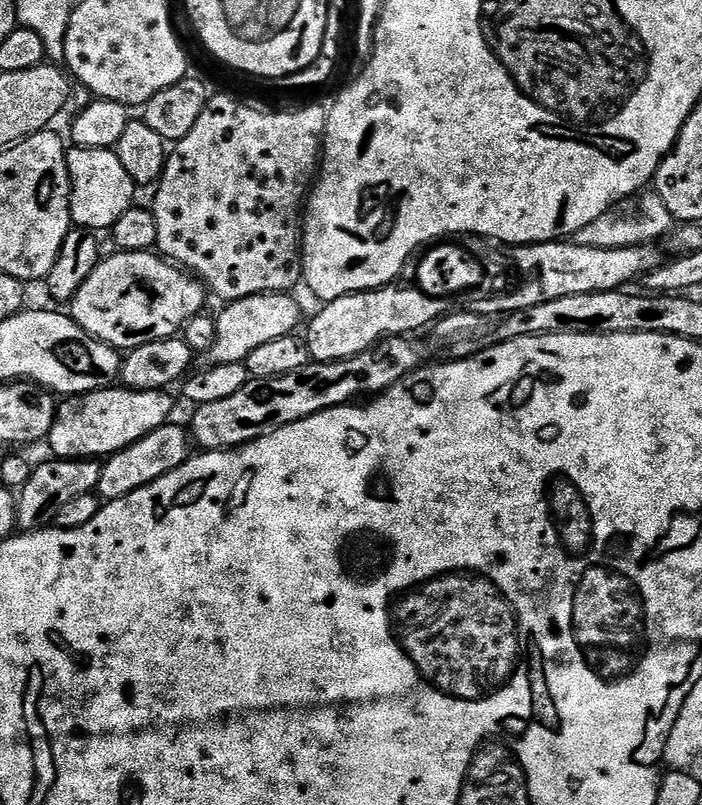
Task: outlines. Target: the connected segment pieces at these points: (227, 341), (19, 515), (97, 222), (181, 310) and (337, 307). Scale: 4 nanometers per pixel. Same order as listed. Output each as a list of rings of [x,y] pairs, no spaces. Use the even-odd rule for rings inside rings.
[[[263,292],[225,303],[220,316],[215,317],[216,337],[207,352],[207,363],[243,364],[250,350],[258,350],[258,346],[274,342],[274,338],[293,335],[300,324],[300,308],[294,297],[286,292]]]
[[[48,458],[45,464],[37,463],[32,469],[26,486],[19,489],[16,502],[16,528],[21,533],[38,532],[55,521],[58,510],[66,502],[87,492],[96,492],[100,481],[101,461],[96,458],[87,460],[61,460]]]
[[[78,148],[67,149],[68,173],[72,183],[70,198],[70,214],[73,225],[89,230],[110,230],[126,210],[134,207],[132,200],[138,192],[138,185],[126,174],[122,162],[118,162],[115,151],[110,148]]]
[[[113,251],[113,256],[105,255],[97,264],[95,270],[90,274],[90,278],[86,278],[86,282],[82,282],[82,286],[78,290],[78,294],[70,302],[70,315],[78,326],[82,326],[82,330],[86,330],[86,334],[96,337],[97,340],[106,342],[112,348],[117,350],[127,350],[137,348],[146,342],[154,342],[155,340],[171,340],[184,328],[189,320],[201,315],[205,311],[204,296],[206,297],[206,289],[195,275],[189,274],[183,267],[177,266],[175,263],[169,262],[165,257],[151,252],[121,252]]]
[[[403,282],[385,284],[382,288],[369,288],[367,292],[351,292],[337,300],[329,300],[324,308],[308,324],[308,355],[317,364],[332,364],[335,360],[349,360],[351,356],[362,354],[367,348],[372,348],[386,336],[403,336],[416,334],[419,328],[435,325],[440,319],[440,304],[432,304],[427,294],[420,296],[420,292],[412,292]]]

